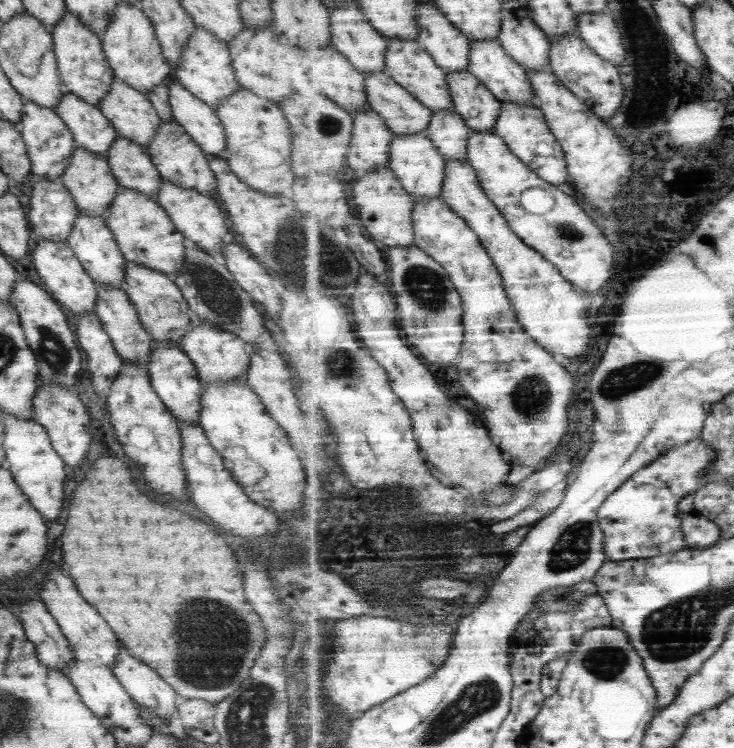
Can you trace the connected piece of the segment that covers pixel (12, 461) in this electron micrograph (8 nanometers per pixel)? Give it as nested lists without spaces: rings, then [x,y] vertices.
[[[2,409],[4,423],[3,449],[6,466],[13,474],[18,488],[26,495],[30,504],[42,515],[42,518],[54,522],[60,516],[64,504],[65,480],[68,472],[61,456],[52,448],[46,429],[36,420],[24,420],[12,416]]]

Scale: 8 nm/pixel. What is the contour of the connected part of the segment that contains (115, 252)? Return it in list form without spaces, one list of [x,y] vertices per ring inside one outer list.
[[[85,212],[77,213],[74,226],[68,234],[68,247],[85,268],[88,276],[101,286],[122,288],[125,286],[125,258],[115,242],[112,231],[108,228],[105,217],[88,216]]]

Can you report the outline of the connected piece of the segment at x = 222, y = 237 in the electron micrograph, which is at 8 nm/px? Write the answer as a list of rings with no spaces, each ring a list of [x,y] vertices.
[[[161,180],[161,187],[155,197],[156,202],[169,214],[170,220],[174,223],[178,232],[192,241],[206,253],[218,258],[222,264],[225,260],[222,258],[222,245],[229,237],[229,230],[224,223],[226,215],[220,211],[216,201],[208,196],[200,194],[197,190],[186,189],[180,185],[170,183],[170,181]]]

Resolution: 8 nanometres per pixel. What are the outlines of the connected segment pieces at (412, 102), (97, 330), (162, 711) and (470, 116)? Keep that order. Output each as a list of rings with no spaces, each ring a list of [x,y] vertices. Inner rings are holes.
[[[386,70],[382,72],[368,72],[366,76],[367,92],[369,93],[371,107],[385,118],[386,123],[390,126],[390,129],[394,130],[396,136],[404,137],[428,131],[434,119],[432,108],[424,105],[420,98],[414,96],[414,93],[410,92],[405,85],[400,84]]]
[[[83,312],[78,314],[77,346],[88,356],[88,370],[92,375],[92,385],[96,393],[101,394],[103,400],[106,400],[110,385],[112,385],[115,376],[123,365],[121,359],[108,333],[102,328],[101,322],[93,312]]]
[[[116,640],[118,657],[112,668],[116,678],[138,707],[150,708],[156,717],[170,725],[177,710],[174,703],[175,690],[156,672],[152,672],[140,659],[130,655],[124,643]]]
[[[469,70],[449,73],[455,111],[462,114],[473,131],[495,131],[502,115],[499,98]]]

